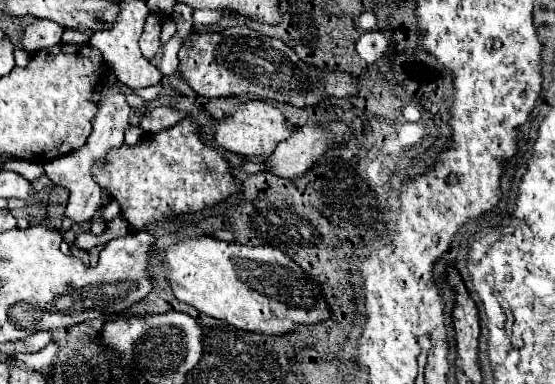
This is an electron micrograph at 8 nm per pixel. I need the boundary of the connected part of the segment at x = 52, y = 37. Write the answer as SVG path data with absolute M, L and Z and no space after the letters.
M36 20L34 24L26 26L20 32L20 44L26 52L36 52L40 48L52 48L54 44L60 44L64 28L50 20Z

